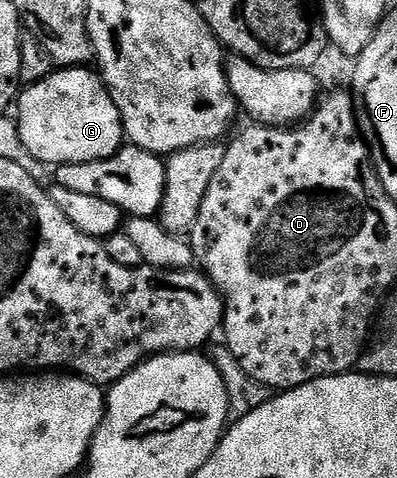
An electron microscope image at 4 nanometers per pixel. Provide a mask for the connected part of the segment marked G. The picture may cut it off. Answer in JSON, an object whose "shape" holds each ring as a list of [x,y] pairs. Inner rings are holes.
{"shape":[[[60,67],[41,82],[26,85],[17,97],[17,112],[18,108],[21,142],[42,164],[97,162],[124,147],[123,123],[117,106],[103,84],[103,77],[90,67]]]}

